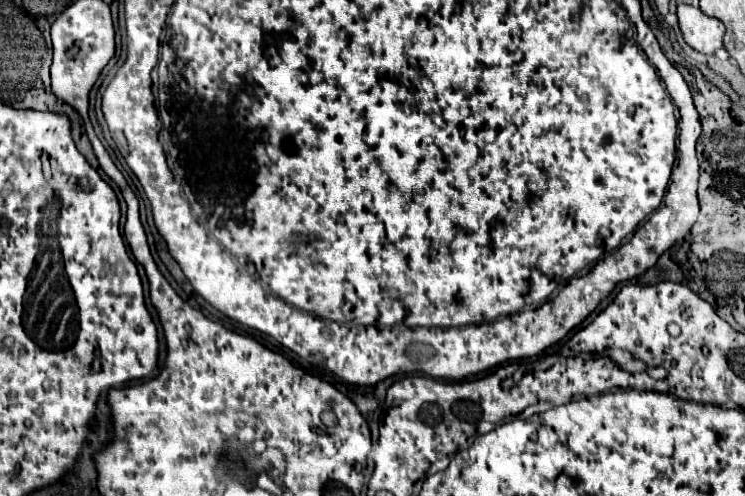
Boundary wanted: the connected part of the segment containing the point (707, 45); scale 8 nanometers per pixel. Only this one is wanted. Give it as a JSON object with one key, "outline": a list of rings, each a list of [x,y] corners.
{"outline":[[[689,4],[677,6],[677,18],[685,42],[697,52],[715,54],[719,48],[723,48],[725,26],[717,18],[711,18]]]}

